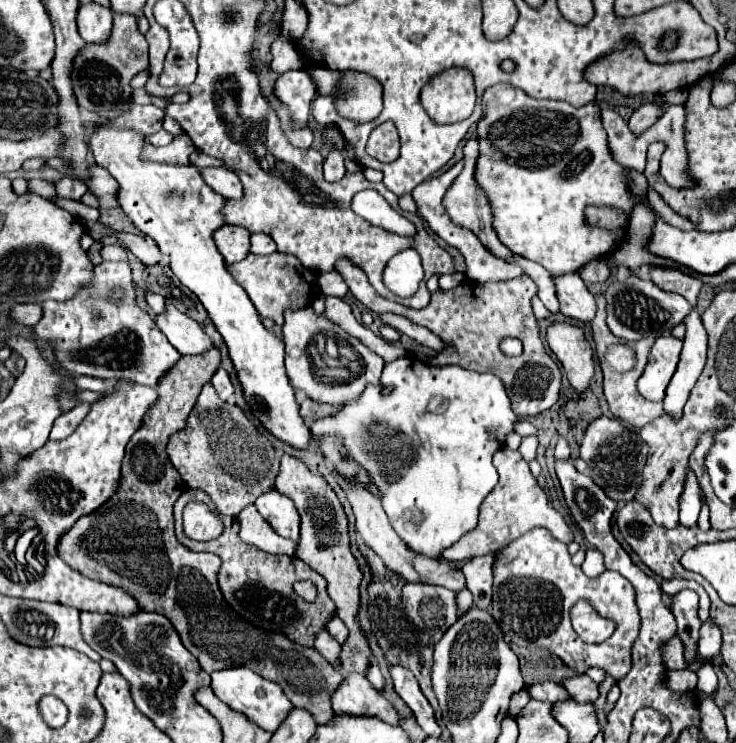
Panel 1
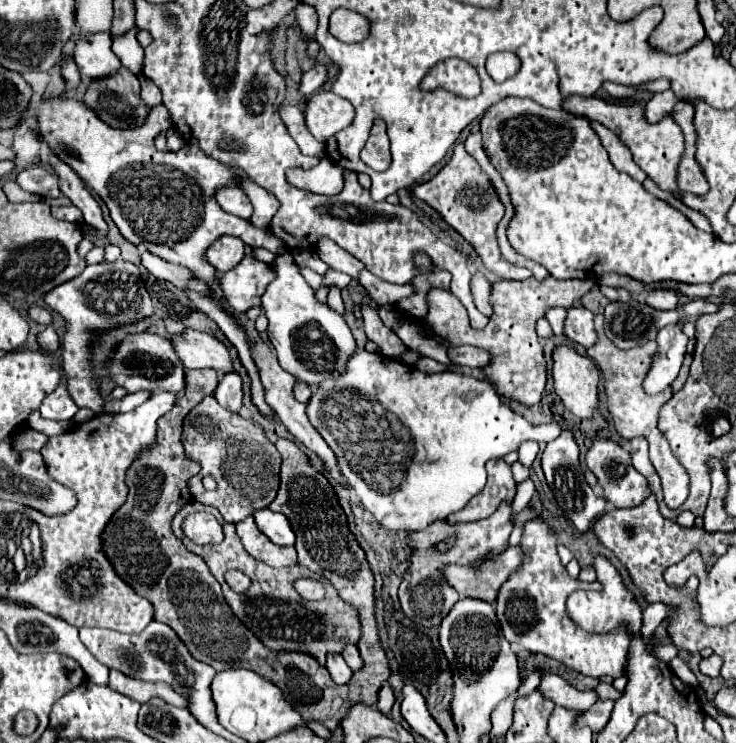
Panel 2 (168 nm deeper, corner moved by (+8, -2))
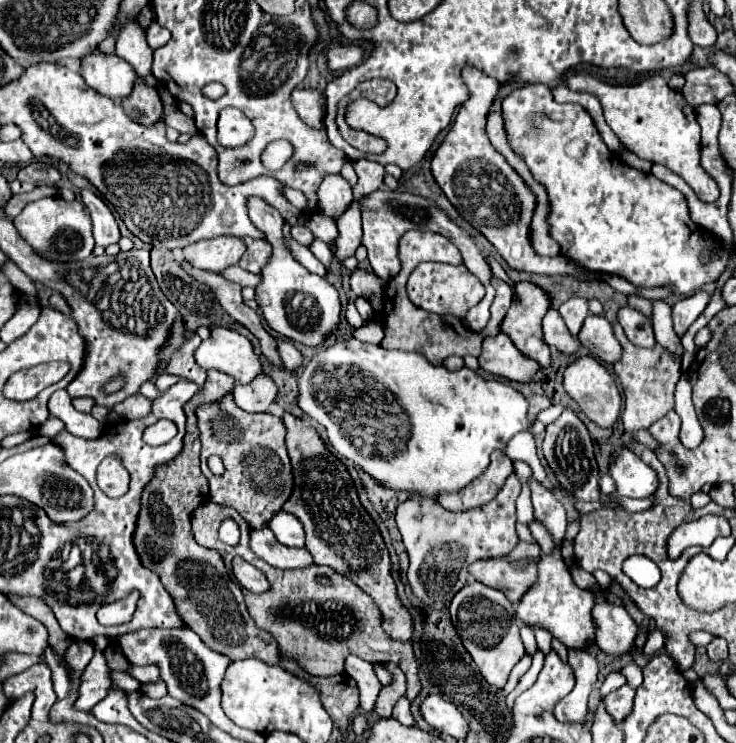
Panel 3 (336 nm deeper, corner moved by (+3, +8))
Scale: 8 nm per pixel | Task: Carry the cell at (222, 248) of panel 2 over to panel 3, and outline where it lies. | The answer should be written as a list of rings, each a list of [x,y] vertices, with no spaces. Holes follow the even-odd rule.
[[[218,236],[212,240],[200,240],[184,248],[184,258],[202,270],[222,272],[236,264],[246,252],[246,244],[238,236]]]

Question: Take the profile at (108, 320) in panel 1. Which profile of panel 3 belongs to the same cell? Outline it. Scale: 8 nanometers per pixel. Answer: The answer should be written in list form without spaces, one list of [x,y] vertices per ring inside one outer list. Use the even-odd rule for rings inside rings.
[[[196,334],[186,338],[182,342],[182,346],[172,352],[170,360],[164,364],[164,370],[168,374],[174,374],[174,376],[180,376],[180,378],[186,378],[186,380],[194,380],[196,384],[204,384],[206,370],[202,368],[202,374],[200,374],[200,366],[194,360],[194,350],[198,348],[200,342],[202,340]]]

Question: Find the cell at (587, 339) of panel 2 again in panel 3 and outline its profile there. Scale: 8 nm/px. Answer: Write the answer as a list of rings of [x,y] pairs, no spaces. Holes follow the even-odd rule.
[[[590,314],[582,324],[578,340],[592,352],[592,356],[600,358],[606,364],[614,364],[620,358],[620,344],[614,338],[612,326],[604,316]]]

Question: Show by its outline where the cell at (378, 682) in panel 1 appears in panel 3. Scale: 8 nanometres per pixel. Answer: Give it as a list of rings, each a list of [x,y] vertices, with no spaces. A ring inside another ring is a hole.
[[[402,696],[402,700],[398,700],[398,704],[394,706],[392,710],[392,718],[396,718],[400,724],[404,726],[412,726],[414,724],[414,718],[410,714],[410,702],[406,696]]]

